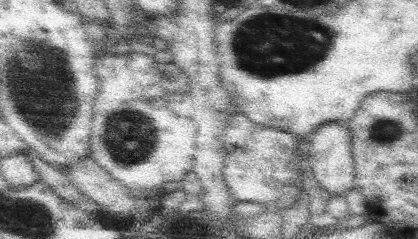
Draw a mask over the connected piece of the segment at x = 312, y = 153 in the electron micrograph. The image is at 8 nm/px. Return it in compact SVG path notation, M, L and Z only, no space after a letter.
M331 121L321 125L310 137L308 155L315 178L332 195L342 195L355 188L355 159L353 141L348 123Z

